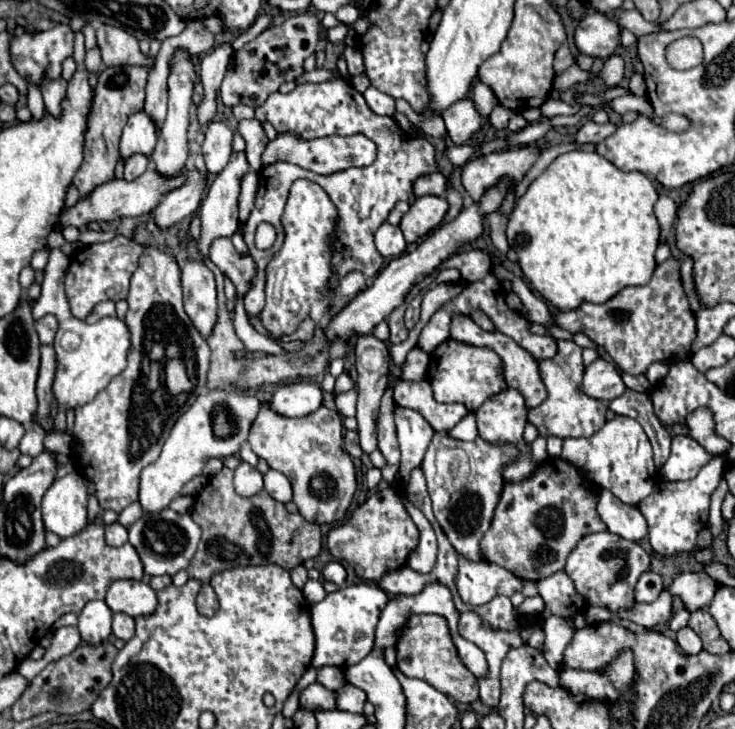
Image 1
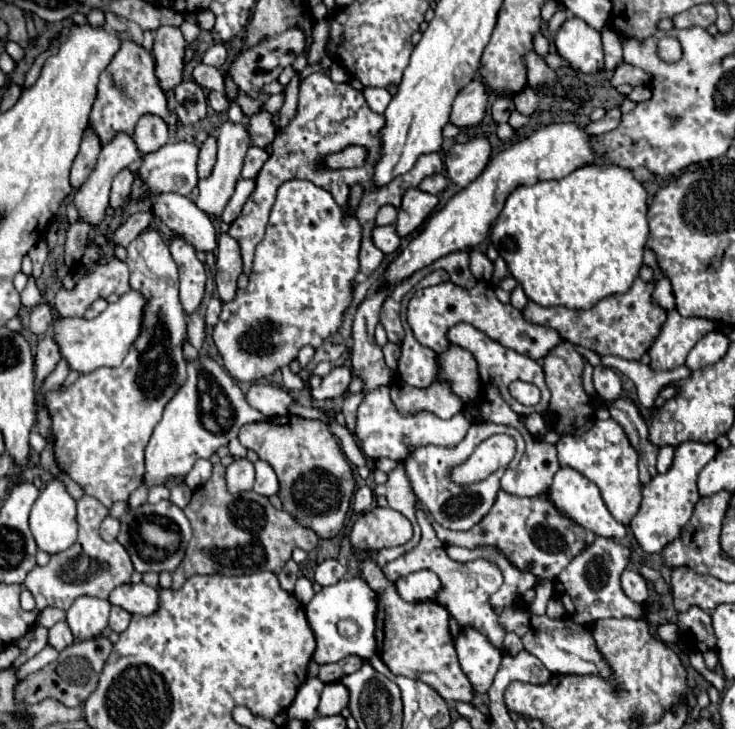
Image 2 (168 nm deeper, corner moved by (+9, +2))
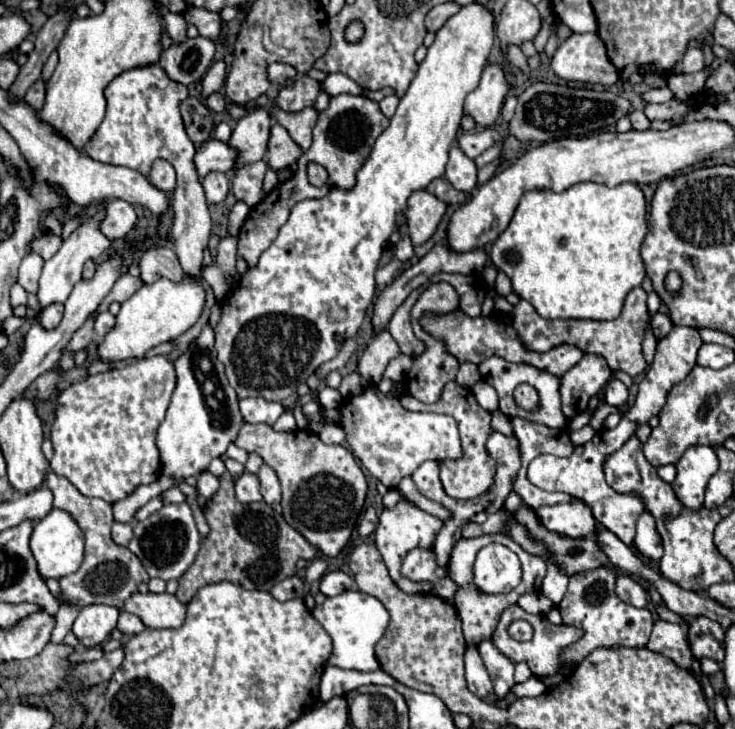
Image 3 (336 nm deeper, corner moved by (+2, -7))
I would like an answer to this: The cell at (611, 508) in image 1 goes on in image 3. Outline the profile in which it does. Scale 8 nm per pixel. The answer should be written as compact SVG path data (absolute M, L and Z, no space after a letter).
M573 500L569 504L541 506L535 510L539 522L555 534L569 538L585 538L595 534L595 520L589 506L583 500Z

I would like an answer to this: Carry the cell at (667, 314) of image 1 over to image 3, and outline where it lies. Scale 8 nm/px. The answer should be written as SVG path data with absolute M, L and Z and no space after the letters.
M641 286L633 288L627 294L627 300L623 304L621 314L615 320L607 320L607 322L599 322L599 320L545 320L535 312L535 308L527 300L521 300L511 312L511 326L517 330L519 342L531 352L533 350L545 352L545 350L551 350L553 346L573 344L583 352L593 352L593 354L603 356L613 372L621 370L621 372L627 372L629 376L637 376L647 368L645 358L641 354L641 342L643 342L647 320L649 320L645 300L647 300L645 290Z

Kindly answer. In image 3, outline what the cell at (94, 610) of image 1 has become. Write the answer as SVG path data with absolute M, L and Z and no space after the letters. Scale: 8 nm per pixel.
M85 606L73 622L73 634L85 648L103 644L117 626L119 610L113 606Z

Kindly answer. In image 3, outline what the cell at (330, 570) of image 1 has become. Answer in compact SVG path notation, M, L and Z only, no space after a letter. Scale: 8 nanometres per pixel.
M335 570L335 572L327 572L323 578L321 578L321 594L323 596L337 596L345 590L349 590L353 586L353 578L341 570Z

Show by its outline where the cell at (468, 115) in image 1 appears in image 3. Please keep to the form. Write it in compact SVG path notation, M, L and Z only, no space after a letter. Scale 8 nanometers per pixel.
M487 62L479 86L465 98L467 114L471 114L479 126L491 126L501 112L509 88L503 66Z

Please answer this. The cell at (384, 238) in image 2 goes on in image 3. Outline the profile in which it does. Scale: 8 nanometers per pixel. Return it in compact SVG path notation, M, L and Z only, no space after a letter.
M403 236L403 238L399 240L399 244L395 246L395 258L401 260L401 262L407 262L411 256L413 256L411 238L409 238L409 236Z

